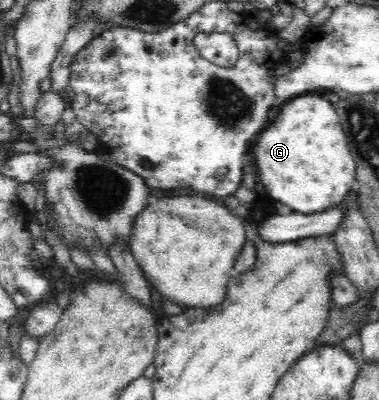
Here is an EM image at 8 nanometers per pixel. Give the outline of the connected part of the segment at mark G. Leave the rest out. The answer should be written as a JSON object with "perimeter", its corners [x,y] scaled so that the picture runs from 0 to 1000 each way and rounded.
{"perimeter":[[[839,230],[802,235],[749,255],[718,290],[728,300],[712,300],[718,310],[681,335],[681,350],[665,360],[675,385],[675,435],[718,508],[741,505],[792,535],[828,535],[897,513],[918,475],[939,465],[937,395],[921,373],[916,340],[902,330],[892,283],[881,260],[834,235]]]}

